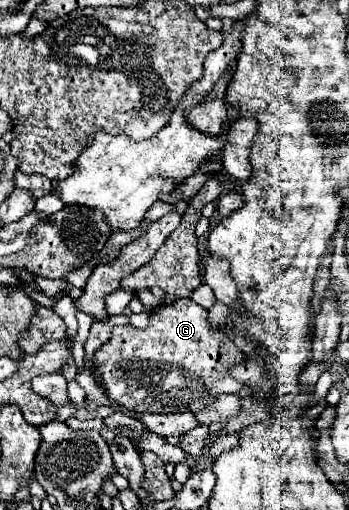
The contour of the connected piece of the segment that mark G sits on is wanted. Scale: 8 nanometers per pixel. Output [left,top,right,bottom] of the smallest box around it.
[95,299,243,413]

